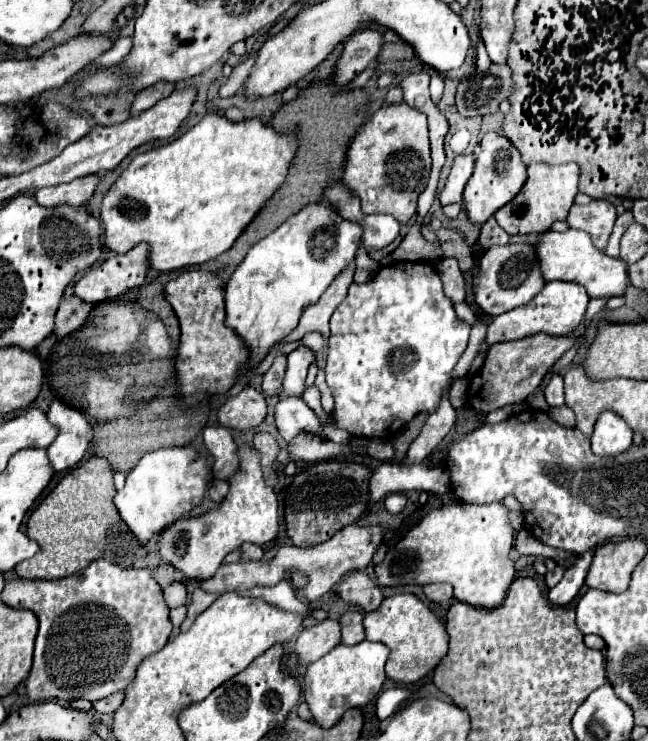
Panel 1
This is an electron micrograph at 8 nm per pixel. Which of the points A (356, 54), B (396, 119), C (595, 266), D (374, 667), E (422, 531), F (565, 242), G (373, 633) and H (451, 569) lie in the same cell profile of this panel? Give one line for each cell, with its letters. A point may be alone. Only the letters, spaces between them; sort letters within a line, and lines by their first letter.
A
B
C F
D
E H
G

